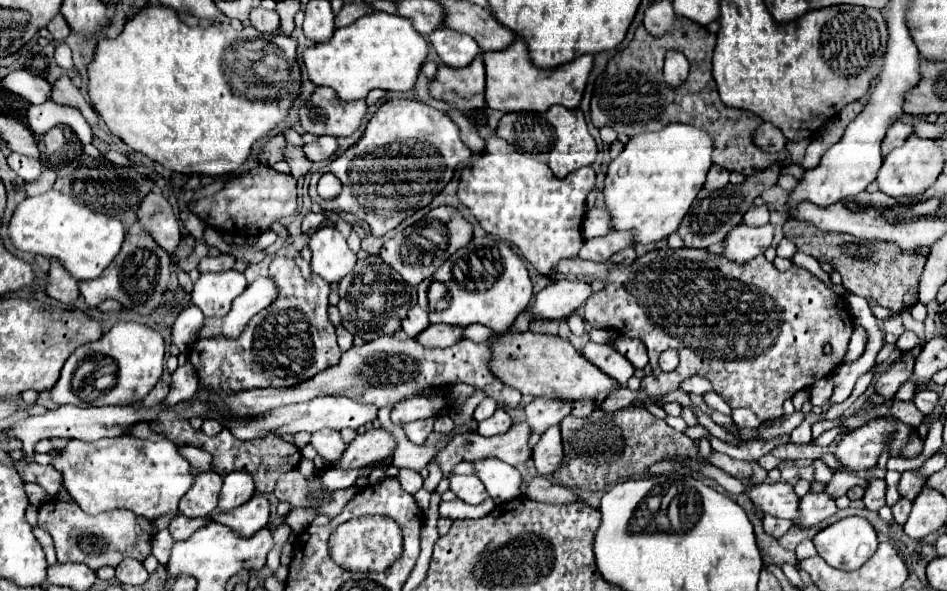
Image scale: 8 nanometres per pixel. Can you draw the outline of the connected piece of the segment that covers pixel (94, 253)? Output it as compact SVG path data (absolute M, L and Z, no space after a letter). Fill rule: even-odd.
M48 190L40 196L20 202L10 220L8 232L18 250L42 254L46 258L58 258L76 280L98 278L116 258L126 238L126 228L120 220L96 214L58 190Z

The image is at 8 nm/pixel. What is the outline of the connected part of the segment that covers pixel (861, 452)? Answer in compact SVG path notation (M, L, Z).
M884 418L870 420L868 424L844 434L838 442L834 456L842 464L842 468L850 472L860 472L876 466L882 448L888 444L890 454L898 456L900 448L908 442L910 426L904 422L890 424Z

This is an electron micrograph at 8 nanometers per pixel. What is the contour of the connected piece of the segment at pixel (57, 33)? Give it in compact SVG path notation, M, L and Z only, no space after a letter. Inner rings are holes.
M58 14L58 16L56 16L56 18L54 18L46 28L50 30L50 34L54 36L56 42L64 42L64 38L70 34L70 28L68 28L66 20L62 18L62 14Z

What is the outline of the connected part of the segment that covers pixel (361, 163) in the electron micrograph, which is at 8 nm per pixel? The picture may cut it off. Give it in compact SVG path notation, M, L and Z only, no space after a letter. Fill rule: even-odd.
M388 100L372 116L364 136L354 146L312 174L310 200L324 210L350 212L368 222L374 236L384 236L404 218L428 206L452 180L456 166L470 158L470 148L460 140L460 130L446 112L418 100ZM324 172L332 172L342 182L342 192L334 200L322 200L316 194L316 182Z

